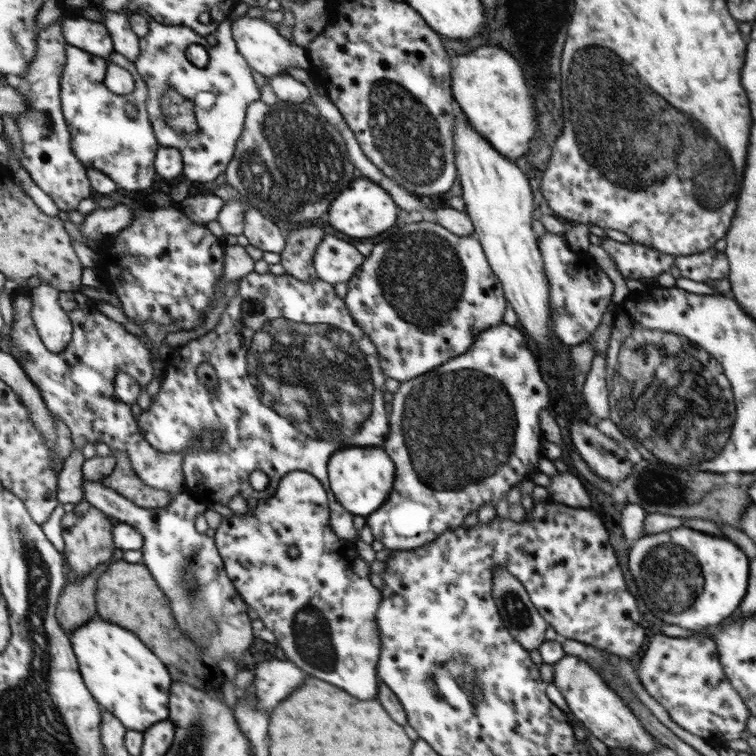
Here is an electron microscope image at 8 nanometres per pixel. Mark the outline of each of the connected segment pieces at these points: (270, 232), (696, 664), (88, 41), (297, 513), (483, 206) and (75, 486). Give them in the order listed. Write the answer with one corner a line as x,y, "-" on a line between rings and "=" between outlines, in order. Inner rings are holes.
250,204
246,205
242,233
249,240
250,245
257,246
264,252
281,254
286,241
282,236
283,231
271,218
264,217
=
704,633
688,638
654,634
638,662
638,679
648,694
664,706
682,730
710,740
738,740
751,715
743,698
726,679
715,641
=
62,16
61,29
67,44
80,47
90,54
108,58
115,52
114,40
110,40
107,27
86,20
83,16
=
292,471
285,474
278,483
276,492
271,497
263,498
256,504
255,510
249,510
246,514
239,516
234,513
230,517
223,517
220,525
216,529
214,539
218,545
219,554
223,558
223,564
227,576
232,580
232,585
236,587
236,590
241,594
242,600
246,605
250,606
250,609
254,609
258,614
258,619
264,623
264,626
268,630
276,635
276,644
280,645
280,648
284,650
286,658
290,662
294,662
298,668
302,668
304,672
324,680
324,682
330,682
342,690
346,690
348,694
356,696
356,698
362,698
362,700
368,700
368,698
376,698
376,682
379,680
377,675
377,664
381,653
381,644
379,637
379,626
376,622
376,611
381,603
381,590
374,587
370,582
368,575
370,572
370,563
363,561
360,558
360,554
357,550
352,550
352,554
348,554
350,558
346,556
340,556
342,552
336,550
336,544
340,542
336,533
332,530
329,520
331,519
331,511
329,508
328,494
324,490
322,483
312,474
304,471
-
289,548
296,548
299,552
297,558
291,558
288,555
=
462,114
458,116
453,124
454,143
456,143
455,165
458,178
462,185
462,198
466,205
466,214
474,225
474,235
480,241
487,261
490,263
494,274
500,279
505,298
514,309
519,322
532,336
532,339
540,351
550,352
552,350
551,330
551,306
549,306
549,280
547,279
543,258
537,243
537,236
532,231
533,192
528,184
526,174
516,166
516,163
501,155
497,150
492,150
476,130
472,130
469,120
=
73,446
58,474
59,499
61,504
78,504
84,500
84,479
82,467
85,461
82,448

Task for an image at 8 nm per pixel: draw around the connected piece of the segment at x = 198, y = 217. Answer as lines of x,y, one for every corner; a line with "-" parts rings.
198,194
186,197
180,203
180,209
192,221
201,225
216,222
220,211
224,207
224,200
215,194

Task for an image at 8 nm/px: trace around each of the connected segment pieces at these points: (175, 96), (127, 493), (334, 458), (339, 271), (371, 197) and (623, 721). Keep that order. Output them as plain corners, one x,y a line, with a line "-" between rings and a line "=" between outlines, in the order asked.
172,88
166,90
166,94
162,96
162,113
166,117
166,124
178,135
192,137
196,133
194,102
=
114,450
112,454
116,456
117,463
113,471
101,481
104,486
115,490
120,496
130,499
136,506
145,509
159,509
171,504
174,493
148,486
135,473
127,451
=
346,448
333,452
327,462
329,485
336,500
353,515
368,517
388,498
396,468
388,453
380,448
=
326,236
318,244
313,265
317,278
330,284
348,282
356,269
364,262
363,256
350,242
338,240
336,236
=
360,178
352,182
350,188
346,188
334,202
328,211
328,222
342,234
352,238
370,238
380,234
382,230
388,230
398,220
398,206
392,202
390,194
376,186
374,182
=
564,655
553,664
553,684
565,698
571,714
582,722
596,738
609,748
627,749
637,754
652,754
661,742
639,721
618,696
586,661
577,656

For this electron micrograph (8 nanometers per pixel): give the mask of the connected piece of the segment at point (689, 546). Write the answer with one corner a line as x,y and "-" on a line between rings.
676,528
640,538
629,550
628,570
634,576
639,597
666,624
688,630
719,626
732,618
746,596
749,558
730,540
714,538
690,528

